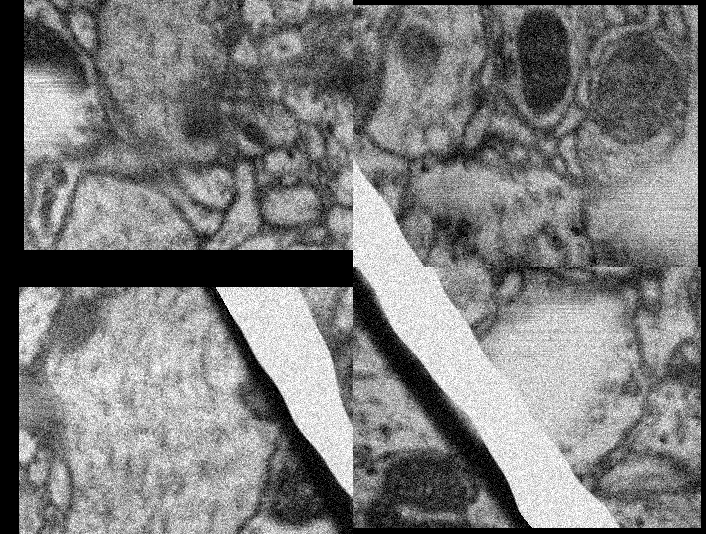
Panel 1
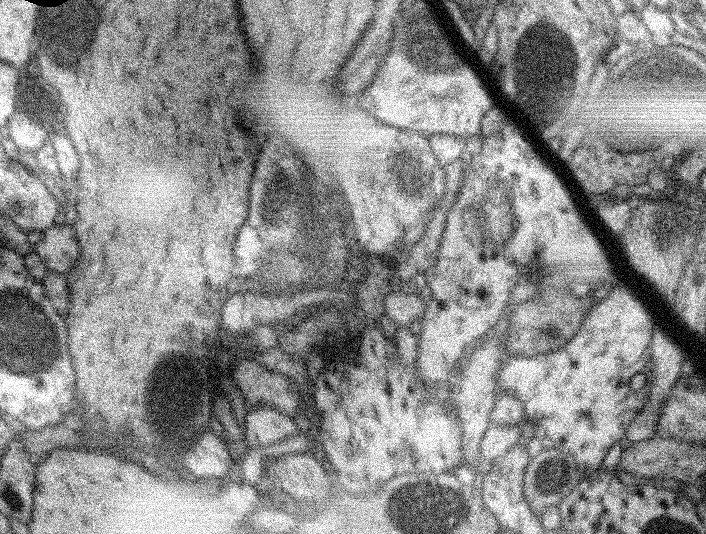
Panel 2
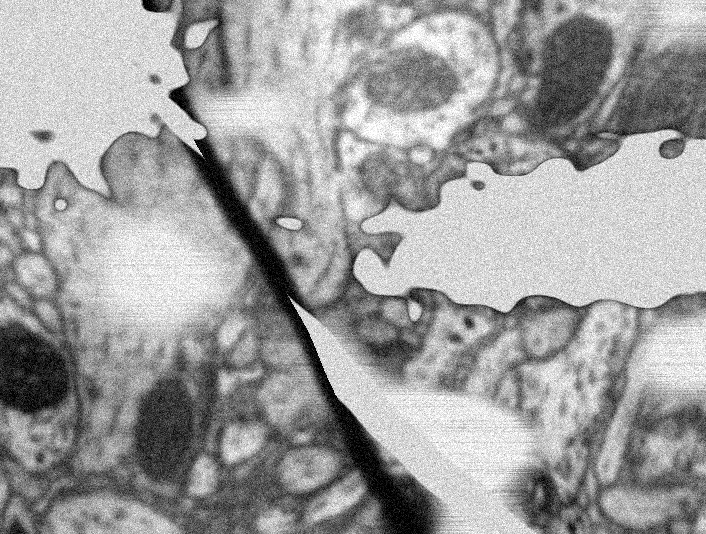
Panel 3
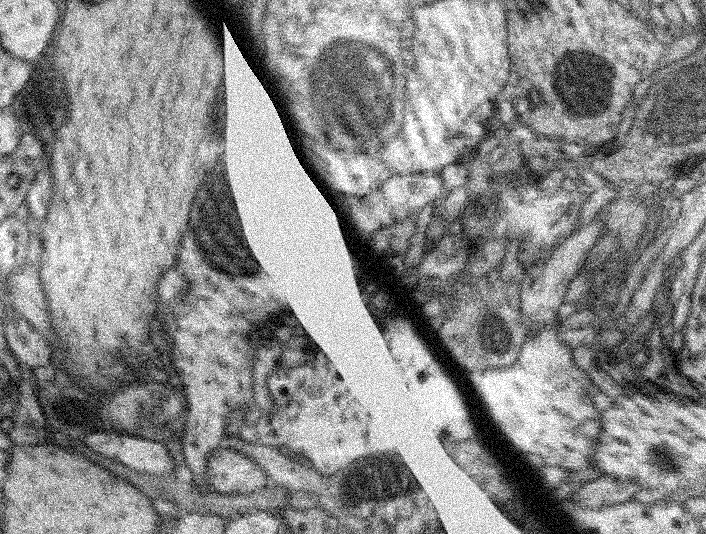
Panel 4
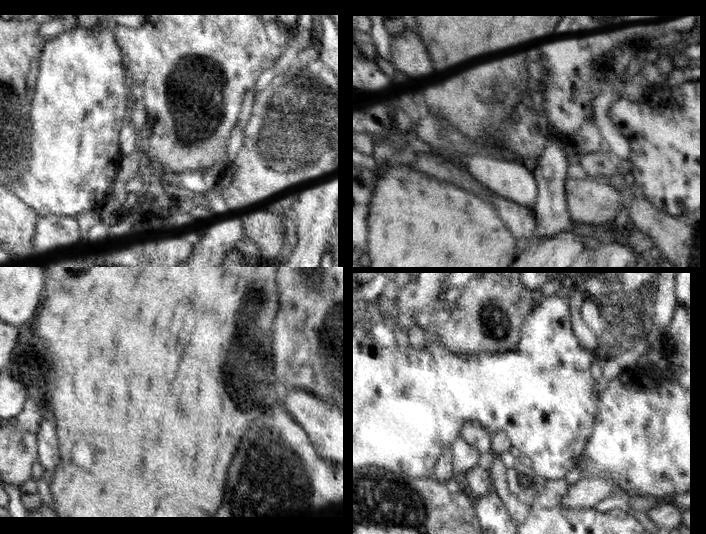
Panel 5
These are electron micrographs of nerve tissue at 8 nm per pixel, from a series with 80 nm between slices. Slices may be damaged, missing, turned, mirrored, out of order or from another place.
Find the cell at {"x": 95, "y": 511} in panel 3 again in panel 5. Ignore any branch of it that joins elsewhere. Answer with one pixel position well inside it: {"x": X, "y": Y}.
{"x": 424, "y": 232}

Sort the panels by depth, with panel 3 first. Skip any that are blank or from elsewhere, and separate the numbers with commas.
3, 2, 1, 5, 4

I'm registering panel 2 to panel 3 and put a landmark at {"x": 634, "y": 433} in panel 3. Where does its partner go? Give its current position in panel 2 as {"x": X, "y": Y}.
{"x": 676, "y": 395}

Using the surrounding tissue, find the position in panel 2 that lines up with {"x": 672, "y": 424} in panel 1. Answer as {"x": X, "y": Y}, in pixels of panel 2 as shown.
{"x": 677, "y": 415}

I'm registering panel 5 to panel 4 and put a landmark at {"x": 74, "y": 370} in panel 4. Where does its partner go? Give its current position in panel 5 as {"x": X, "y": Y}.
{"x": 447, "y": 90}

